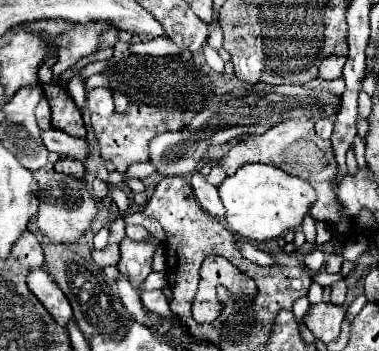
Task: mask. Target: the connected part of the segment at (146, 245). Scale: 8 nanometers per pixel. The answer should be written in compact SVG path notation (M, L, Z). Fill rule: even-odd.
M152 234L144 240L132 240L126 236L120 242L118 270L130 278L130 282L136 290L138 290L140 282L144 282L144 278L152 272L152 256L154 256L156 248L160 248L160 240Z

